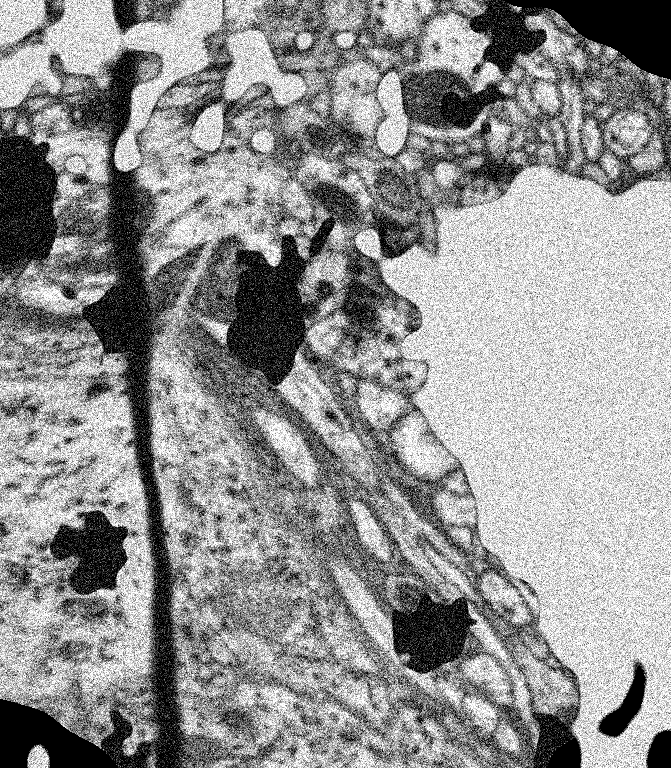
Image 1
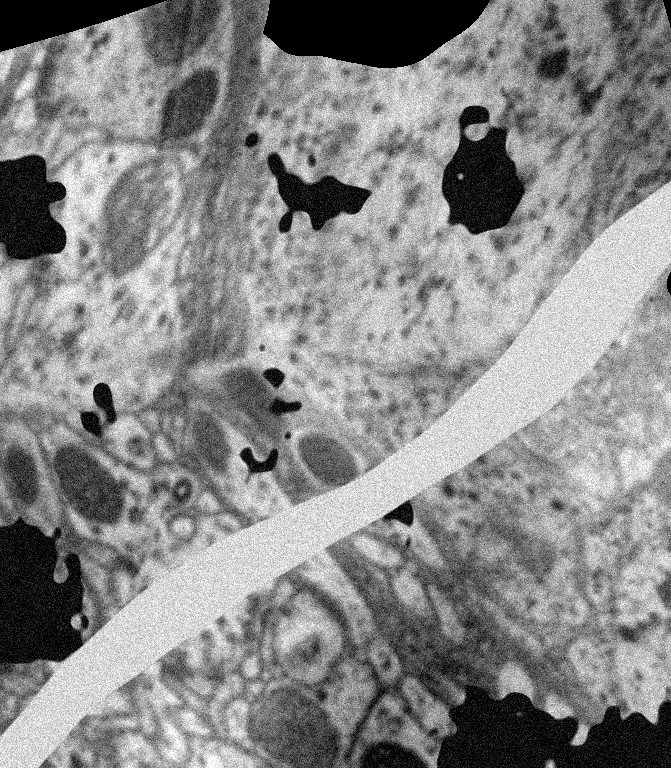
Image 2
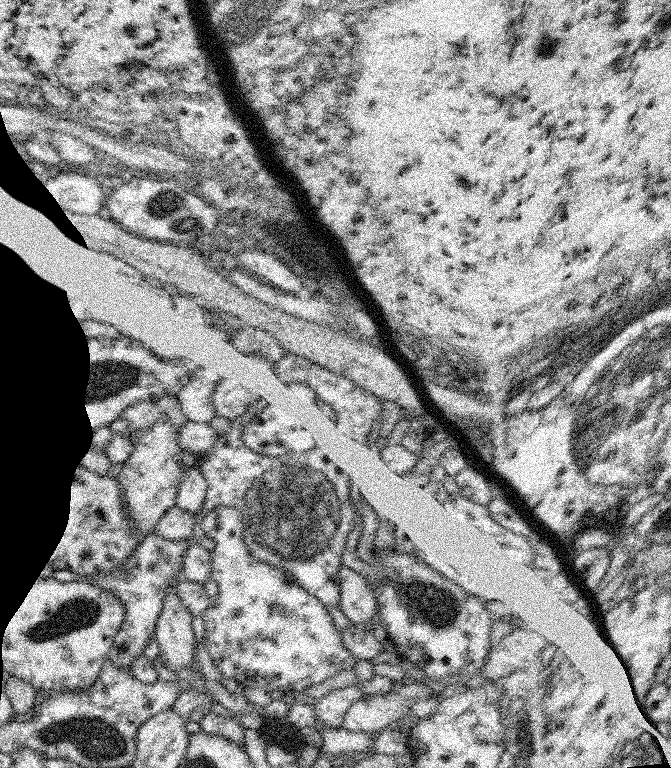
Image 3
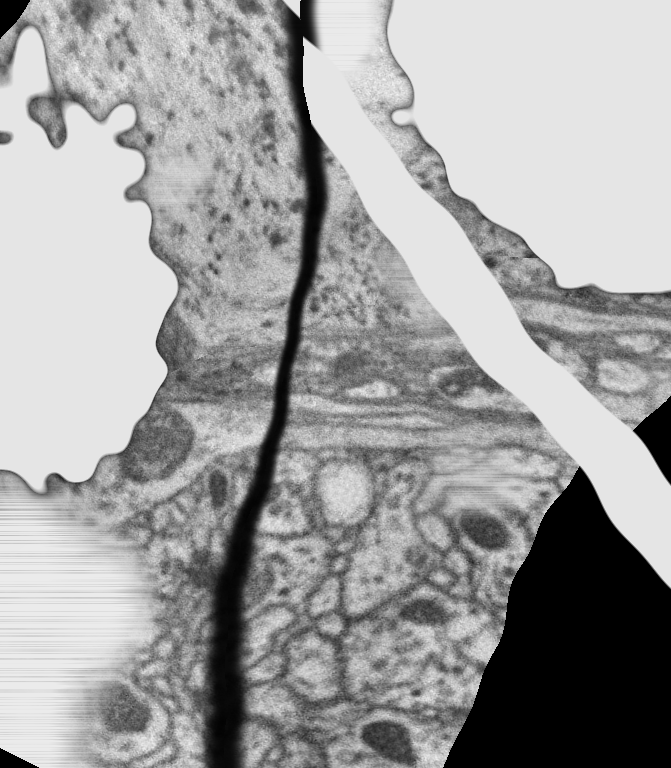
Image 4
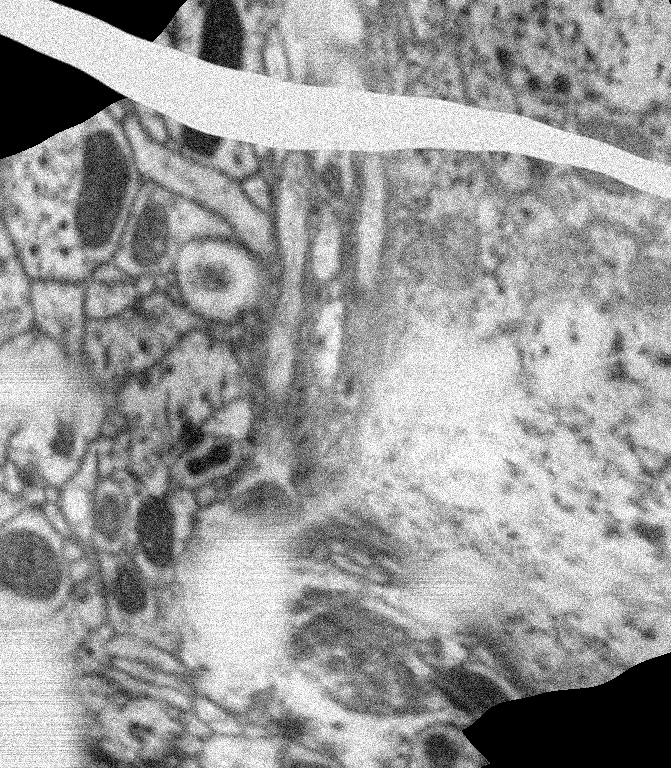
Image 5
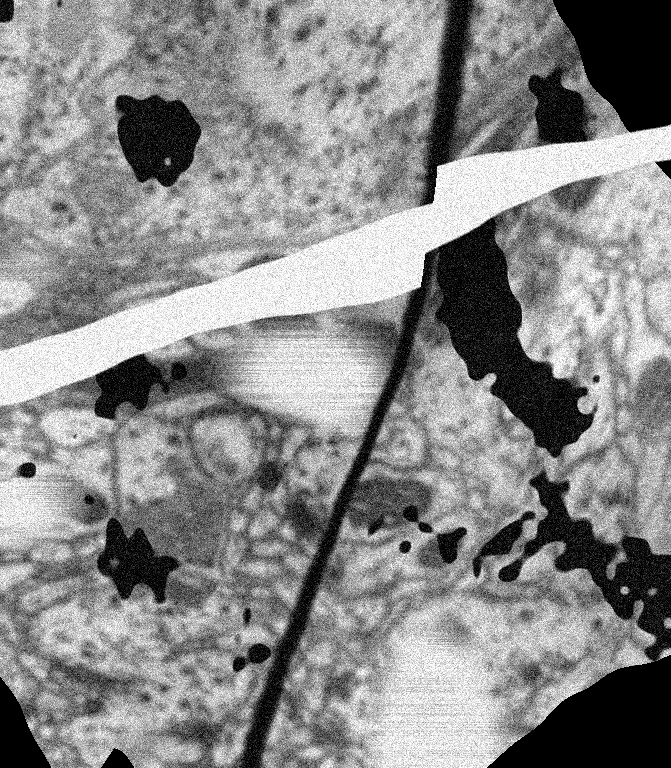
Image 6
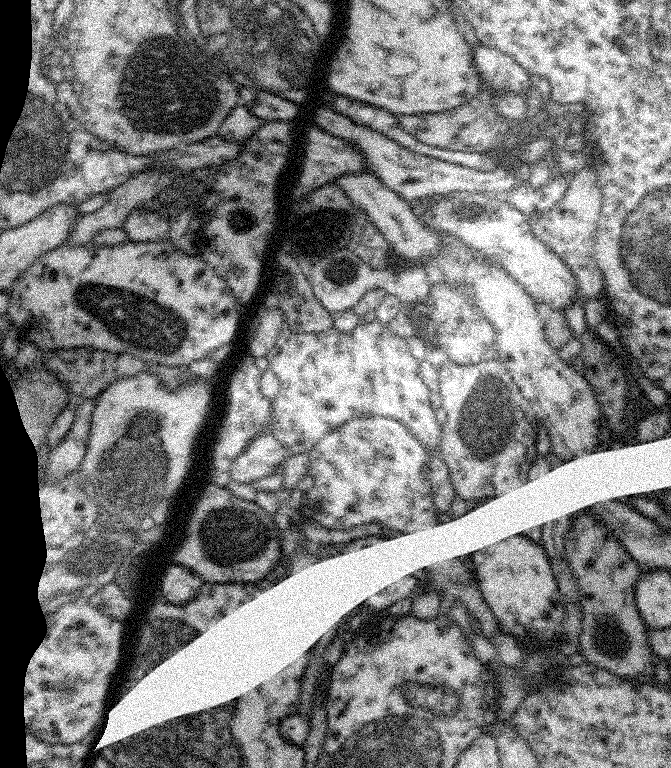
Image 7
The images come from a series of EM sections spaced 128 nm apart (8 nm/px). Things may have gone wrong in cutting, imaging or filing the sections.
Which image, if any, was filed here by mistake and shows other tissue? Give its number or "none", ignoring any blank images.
7

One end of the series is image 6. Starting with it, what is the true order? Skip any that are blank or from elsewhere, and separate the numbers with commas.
6, 2, 5, 1, 4, 3

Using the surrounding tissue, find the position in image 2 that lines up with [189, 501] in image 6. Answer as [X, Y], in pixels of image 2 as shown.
[299, 694]

